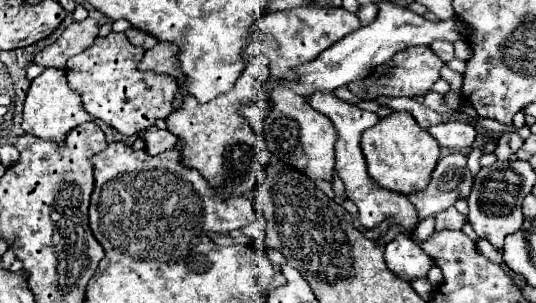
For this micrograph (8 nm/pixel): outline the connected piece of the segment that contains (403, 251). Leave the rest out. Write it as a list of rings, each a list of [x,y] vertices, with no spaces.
[[[398,234],[386,248],[384,248],[384,262],[386,266],[402,280],[412,282],[416,278],[424,278],[432,268],[432,260],[420,250],[404,234]]]

